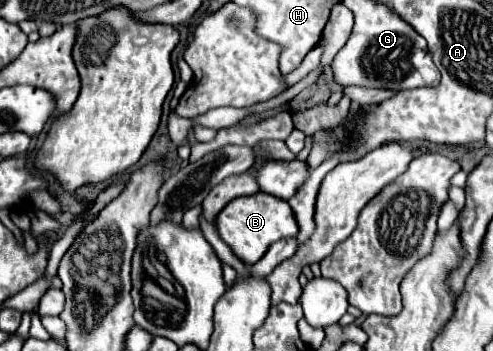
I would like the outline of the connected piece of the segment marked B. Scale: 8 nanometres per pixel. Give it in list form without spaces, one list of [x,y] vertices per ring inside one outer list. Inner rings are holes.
[[[263,192],[235,198],[233,202],[229,202],[227,208],[223,208],[215,224],[217,224],[219,236],[249,266],[255,264],[273,242],[283,240],[283,238],[297,238],[299,234],[299,224],[295,220],[295,212],[291,210],[291,206],[285,200],[271,194],[263,194]]]

